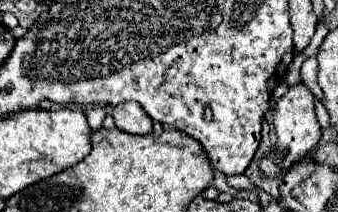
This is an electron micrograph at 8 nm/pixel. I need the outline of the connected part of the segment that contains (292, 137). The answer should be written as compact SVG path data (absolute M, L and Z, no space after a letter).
M305 84L291 86L289 92L277 102L273 110L273 124L275 124L275 134L277 134L277 144L273 150L269 150L261 160L259 160L259 170L263 178L281 178L287 174L287 170L303 160L315 146L317 138L321 136L321 126L315 116L315 106L313 106L313 94Z

